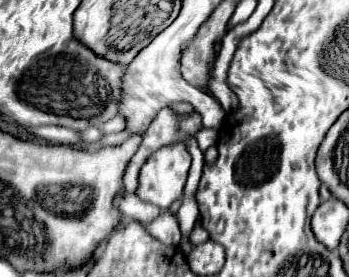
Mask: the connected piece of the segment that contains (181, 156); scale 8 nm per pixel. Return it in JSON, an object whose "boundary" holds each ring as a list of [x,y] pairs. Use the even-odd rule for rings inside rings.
{"boundary":[[[167,145],[155,151],[139,173],[137,197],[147,203],[167,209],[173,201],[181,199],[191,155],[185,145]]]}

